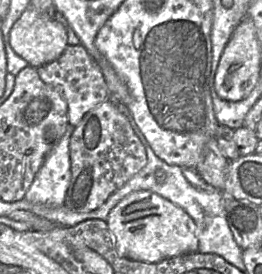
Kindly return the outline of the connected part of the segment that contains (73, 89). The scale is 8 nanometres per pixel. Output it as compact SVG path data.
M81 44L68 45L57 59L38 67L37 71L41 80L55 87L66 101L71 127L77 126L90 110L112 99L99 66Z

